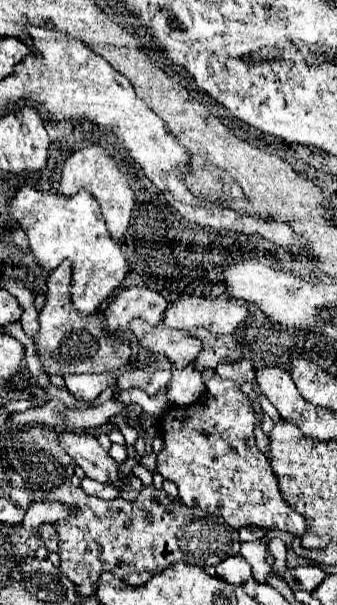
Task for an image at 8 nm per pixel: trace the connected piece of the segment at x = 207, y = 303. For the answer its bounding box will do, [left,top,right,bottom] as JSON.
[163,297,249,335]

